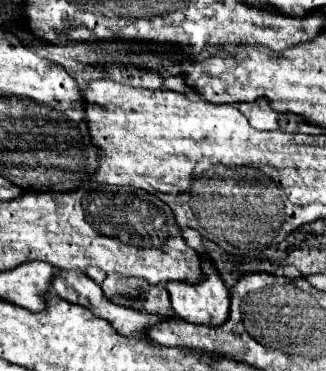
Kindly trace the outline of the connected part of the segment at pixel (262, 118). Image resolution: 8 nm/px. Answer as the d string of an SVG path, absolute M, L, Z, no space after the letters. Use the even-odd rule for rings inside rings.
M259 99L255 103L249 103L249 105L239 105L239 109L245 113L247 121L259 129L259 131L269 131L269 129L281 129L281 121L279 121L279 115L277 111L271 107L271 101L269 99Z

